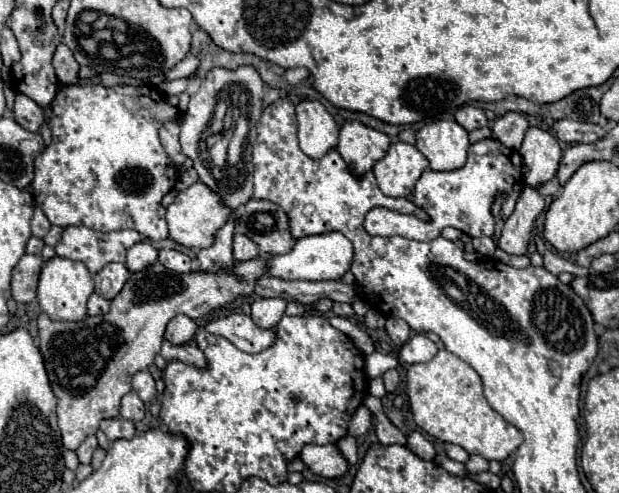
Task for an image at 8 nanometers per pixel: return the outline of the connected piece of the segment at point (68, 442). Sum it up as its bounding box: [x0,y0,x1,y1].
[37,257,265,449]

